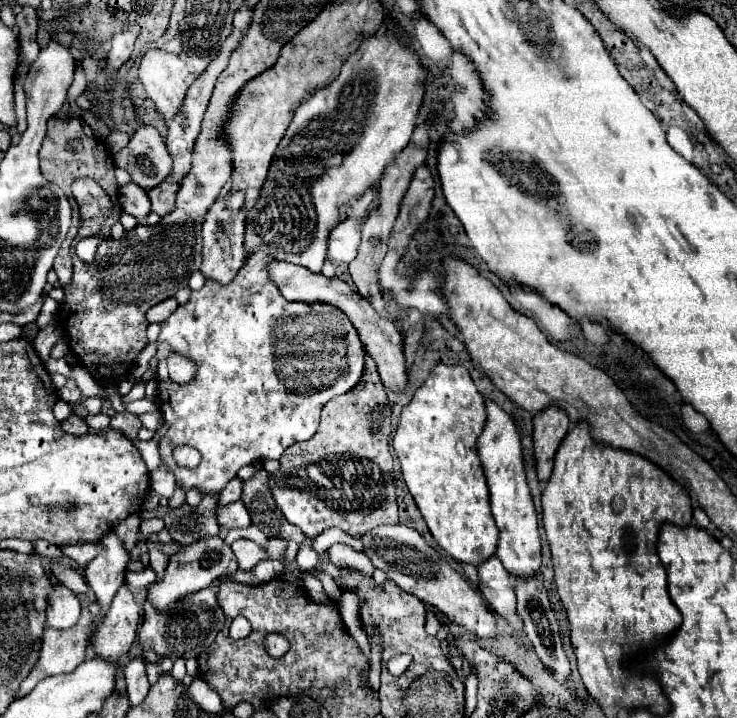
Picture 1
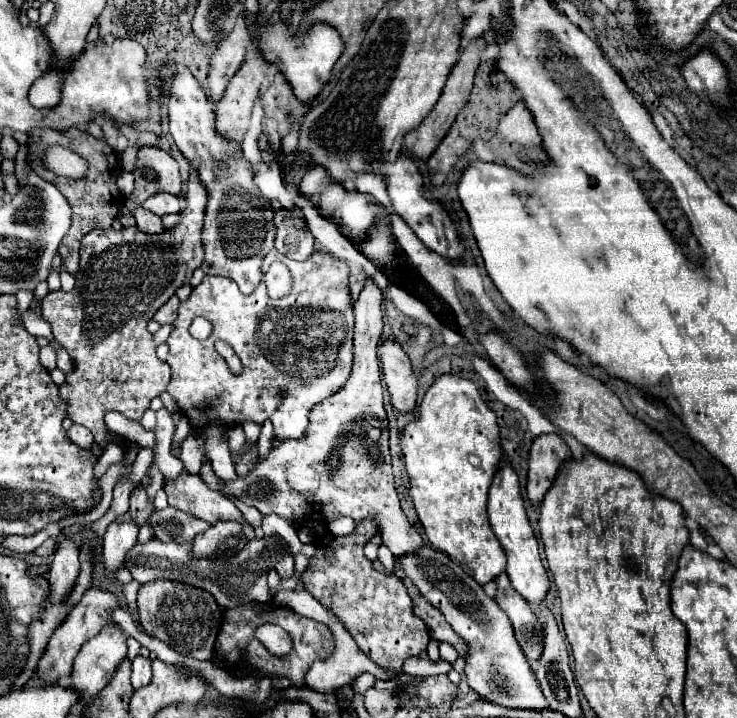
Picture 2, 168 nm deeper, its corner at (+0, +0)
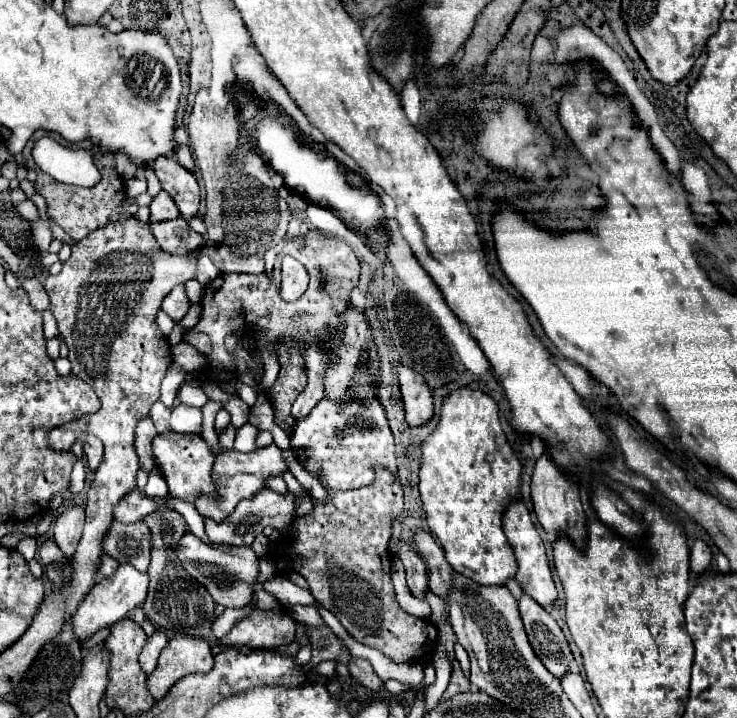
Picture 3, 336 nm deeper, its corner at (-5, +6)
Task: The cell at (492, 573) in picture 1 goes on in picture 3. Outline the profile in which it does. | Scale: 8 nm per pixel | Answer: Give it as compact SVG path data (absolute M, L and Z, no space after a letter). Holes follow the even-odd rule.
M523 594L519 602L519 612L523 618L531 648L535 650L539 660L553 676L557 678L565 676L573 664L573 654L569 650L569 644L559 624L543 606L539 606L527 594Z

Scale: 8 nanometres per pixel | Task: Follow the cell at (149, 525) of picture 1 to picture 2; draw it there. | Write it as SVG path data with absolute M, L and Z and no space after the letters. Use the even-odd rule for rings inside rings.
M153 462L151 463L152 465L150 465L147 473L150 475L151 477L151 482L150 482L150 485L149 487L147 488L147 491L148 491L148 495L149 495L149 498L151 500L153 500L153 496L155 495L155 493L162 489L163 486L164 486L164 483L165 483L165 480L164 480L164 476L163 474L160 472L160 469L158 468L158 466L156 465L156 463Z

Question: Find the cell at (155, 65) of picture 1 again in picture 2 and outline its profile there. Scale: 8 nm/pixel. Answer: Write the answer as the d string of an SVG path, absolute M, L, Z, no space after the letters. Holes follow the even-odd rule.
M180 66L170 80L168 96L168 126L178 150L200 172L208 188L208 206L204 216L202 246L204 274L226 276L238 282L242 294L252 294L262 282L262 258L274 248L274 210L254 184L250 162L242 158L242 150L234 142L226 142L214 130L214 104L208 102L200 82L186 66Z

